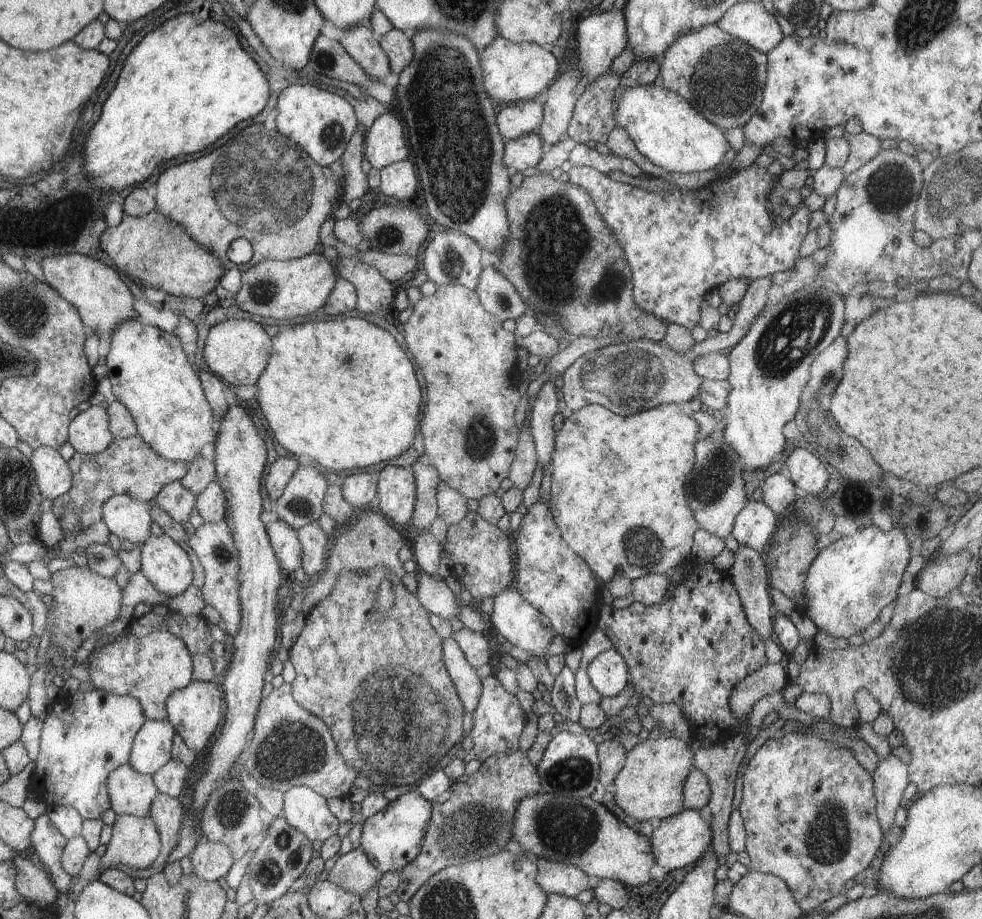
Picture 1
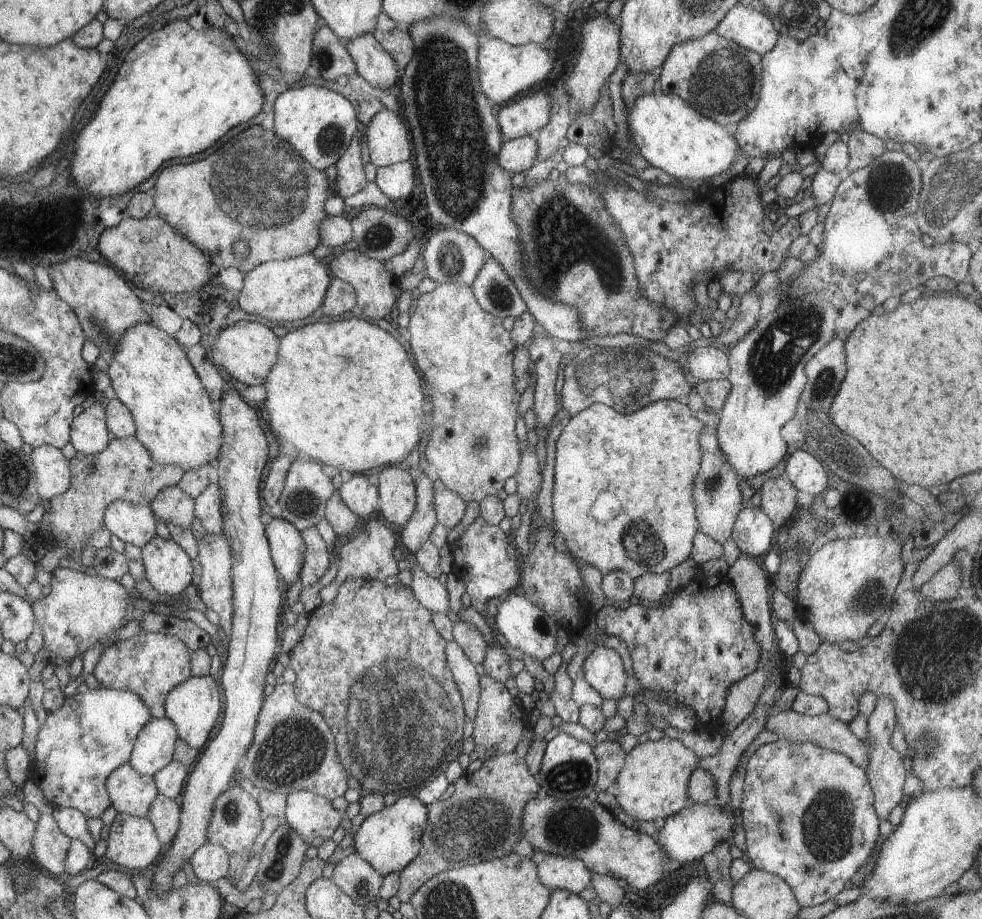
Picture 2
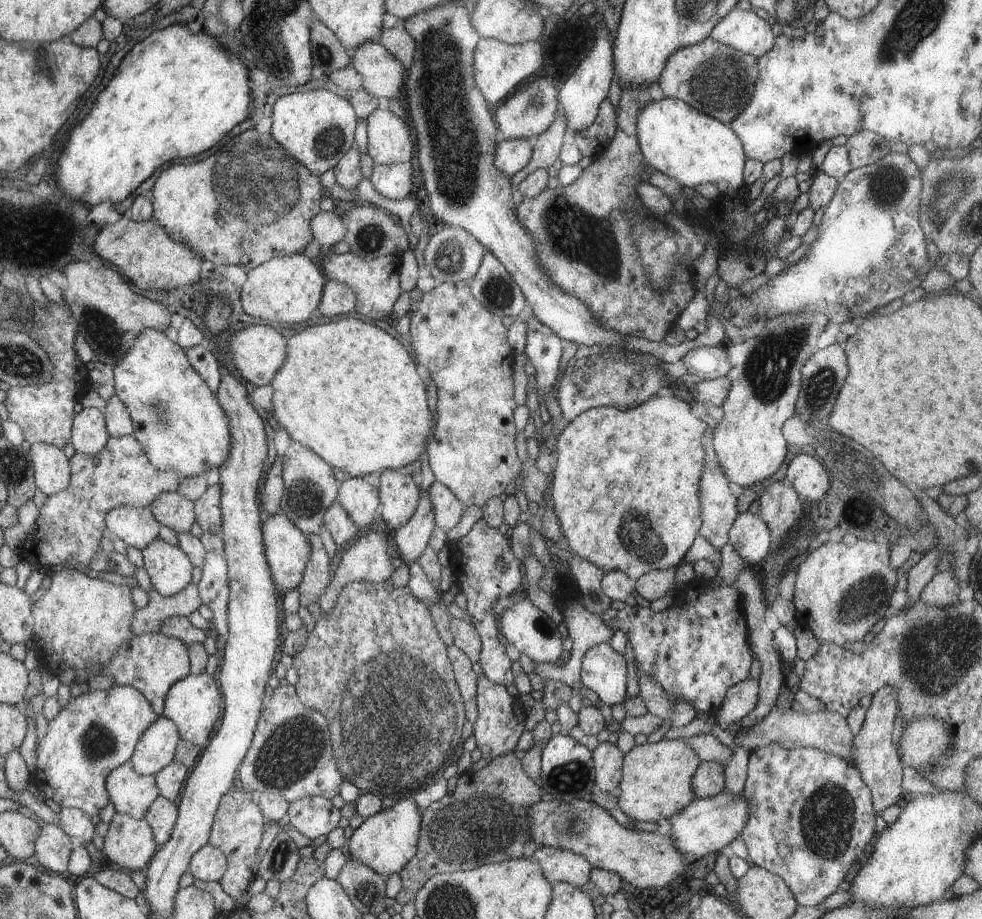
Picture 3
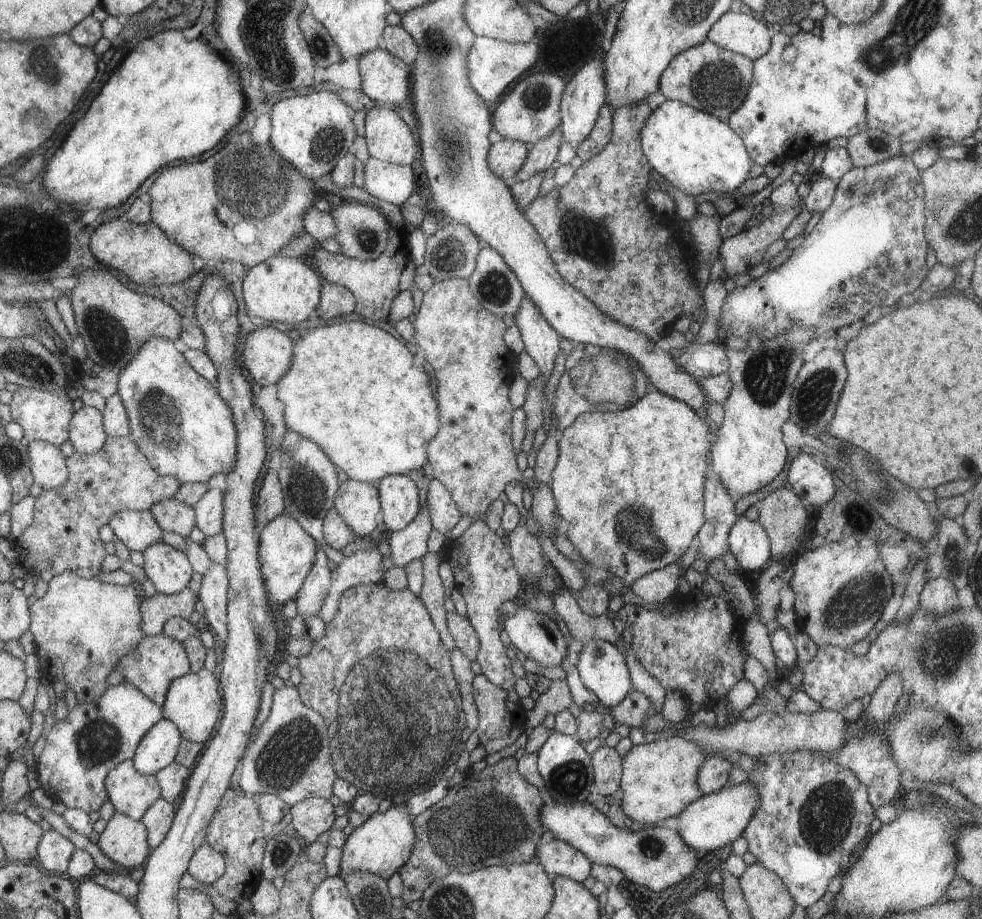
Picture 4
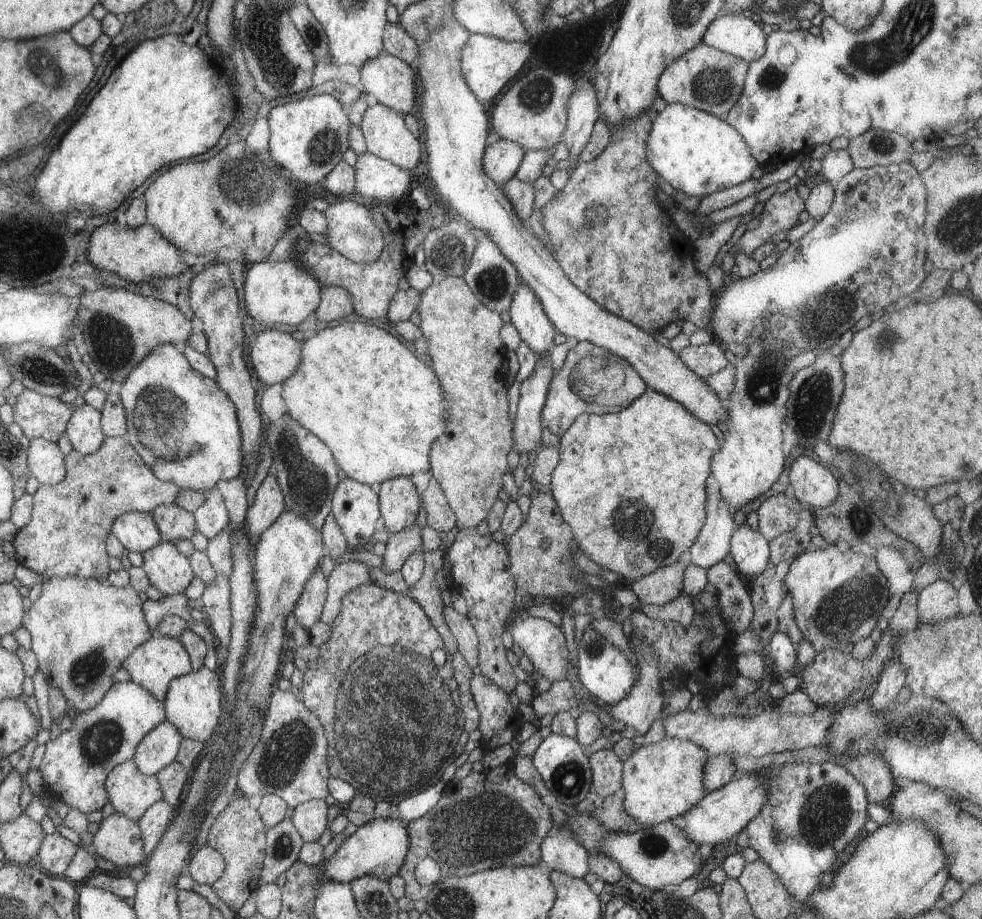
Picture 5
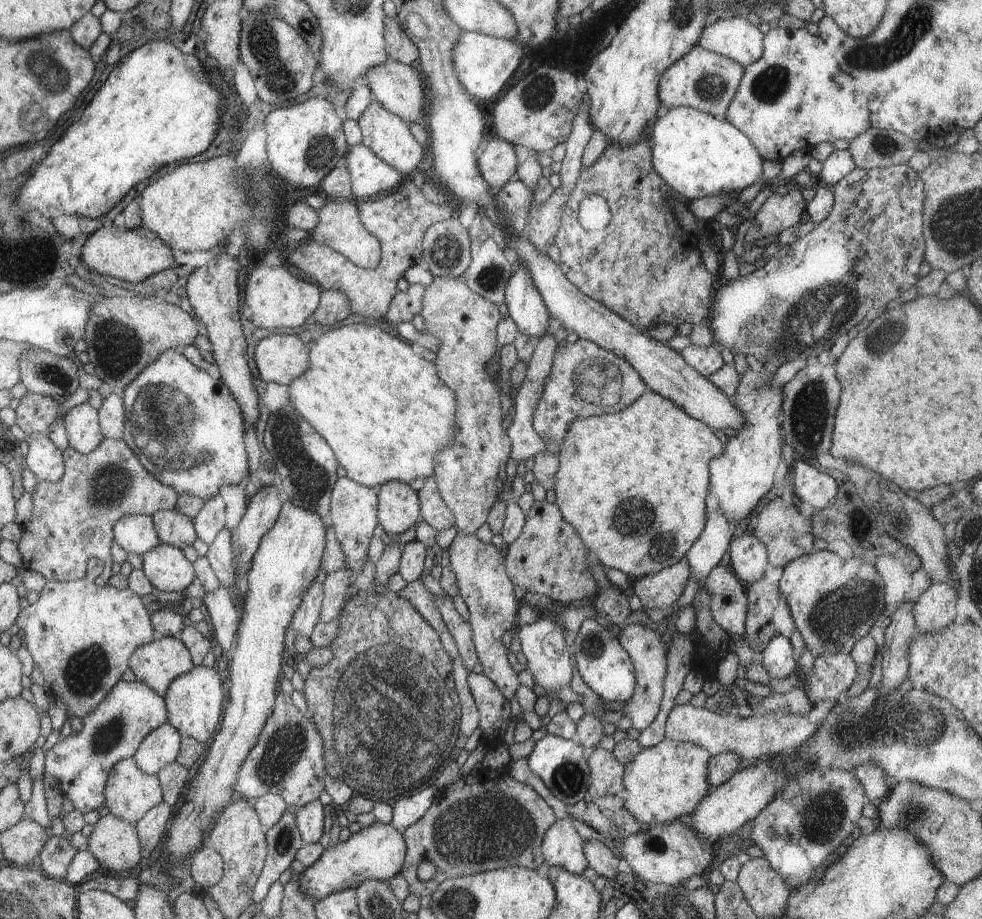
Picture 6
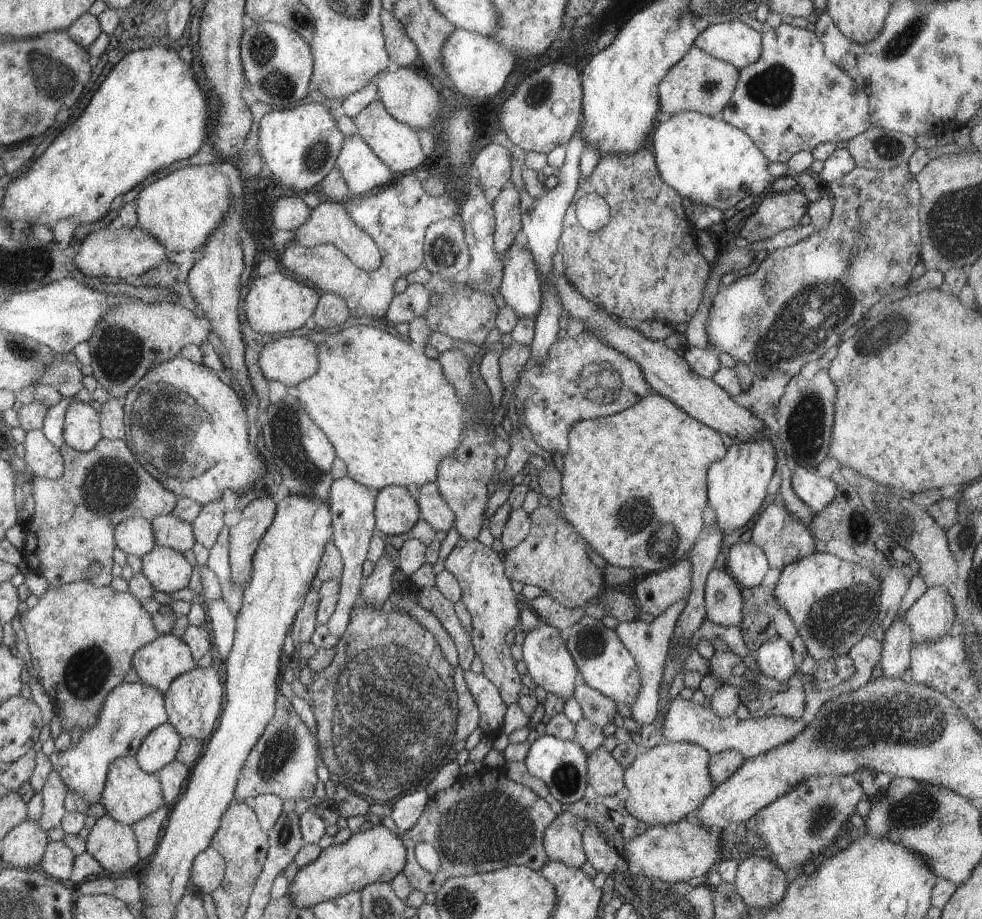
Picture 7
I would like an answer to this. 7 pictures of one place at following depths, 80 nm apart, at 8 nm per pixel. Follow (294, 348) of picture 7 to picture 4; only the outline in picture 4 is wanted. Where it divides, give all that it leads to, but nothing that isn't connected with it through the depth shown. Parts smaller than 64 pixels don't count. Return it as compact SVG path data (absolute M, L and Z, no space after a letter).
M273 327L258 328L246 335L242 362L252 380L262 387L275 384L290 370L294 342Z

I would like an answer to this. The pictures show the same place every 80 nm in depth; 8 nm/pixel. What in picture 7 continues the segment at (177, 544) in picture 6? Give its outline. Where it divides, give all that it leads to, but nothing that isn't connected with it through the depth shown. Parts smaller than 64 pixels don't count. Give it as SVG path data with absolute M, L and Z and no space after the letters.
M172 514L156 516L151 521L154 526L156 545L186 552L197 542L194 526L190 521L180 520Z

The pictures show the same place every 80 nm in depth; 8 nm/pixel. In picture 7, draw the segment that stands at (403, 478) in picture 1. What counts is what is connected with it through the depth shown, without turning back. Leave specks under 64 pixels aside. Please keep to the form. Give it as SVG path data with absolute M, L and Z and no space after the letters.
M391 485L375 493L375 529L383 537L406 534L421 520L417 501L406 487Z

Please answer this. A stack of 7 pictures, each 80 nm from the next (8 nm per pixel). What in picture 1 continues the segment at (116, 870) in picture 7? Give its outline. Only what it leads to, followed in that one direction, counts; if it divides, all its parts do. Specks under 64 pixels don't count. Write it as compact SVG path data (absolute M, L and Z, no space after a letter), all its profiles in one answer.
M117 815L100 869L113 864L127 864L133 869L148 868L160 851L159 830L150 816Z

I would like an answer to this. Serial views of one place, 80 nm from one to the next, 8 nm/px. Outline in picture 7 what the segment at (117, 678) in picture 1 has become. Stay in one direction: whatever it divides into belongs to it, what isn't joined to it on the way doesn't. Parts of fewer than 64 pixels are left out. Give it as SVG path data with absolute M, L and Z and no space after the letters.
M170 633L161 635L159 639L146 644L135 653L134 670L141 683L166 693L180 675L197 666L194 660L190 646Z

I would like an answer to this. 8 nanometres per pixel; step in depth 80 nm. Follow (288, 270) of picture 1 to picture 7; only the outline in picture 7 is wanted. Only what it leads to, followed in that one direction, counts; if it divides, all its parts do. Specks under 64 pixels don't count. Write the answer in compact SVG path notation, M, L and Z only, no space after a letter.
M276 271L274 274L259 276L252 282L244 302L244 312L250 328L259 334L292 332L304 326L304 322L314 315L318 303L318 292L310 286L291 280Z

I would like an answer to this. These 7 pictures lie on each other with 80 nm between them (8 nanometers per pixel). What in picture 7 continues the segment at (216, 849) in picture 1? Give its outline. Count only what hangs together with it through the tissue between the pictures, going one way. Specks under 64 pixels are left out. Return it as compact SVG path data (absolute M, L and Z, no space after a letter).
M211 847L195 860L191 869L192 886L199 895L215 892L225 878L226 862L222 854Z

